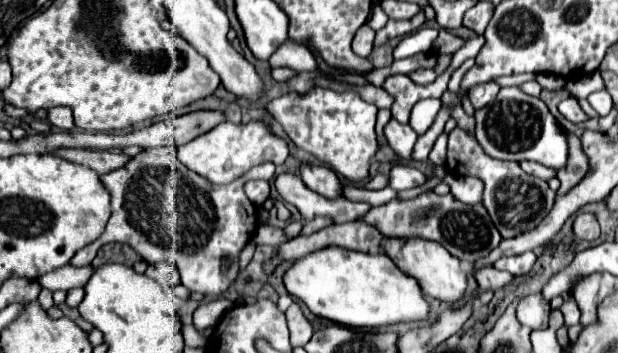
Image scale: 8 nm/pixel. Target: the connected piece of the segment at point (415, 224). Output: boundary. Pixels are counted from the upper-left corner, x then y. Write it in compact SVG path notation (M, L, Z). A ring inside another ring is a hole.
M428 190L410 200L390 200L384 206L370 208L364 216L364 222L380 228L380 232L388 238L434 240L462 262L476 262L486 258L502 240L484 204L464 204L458 202L452 194L438 196L434 190Z

